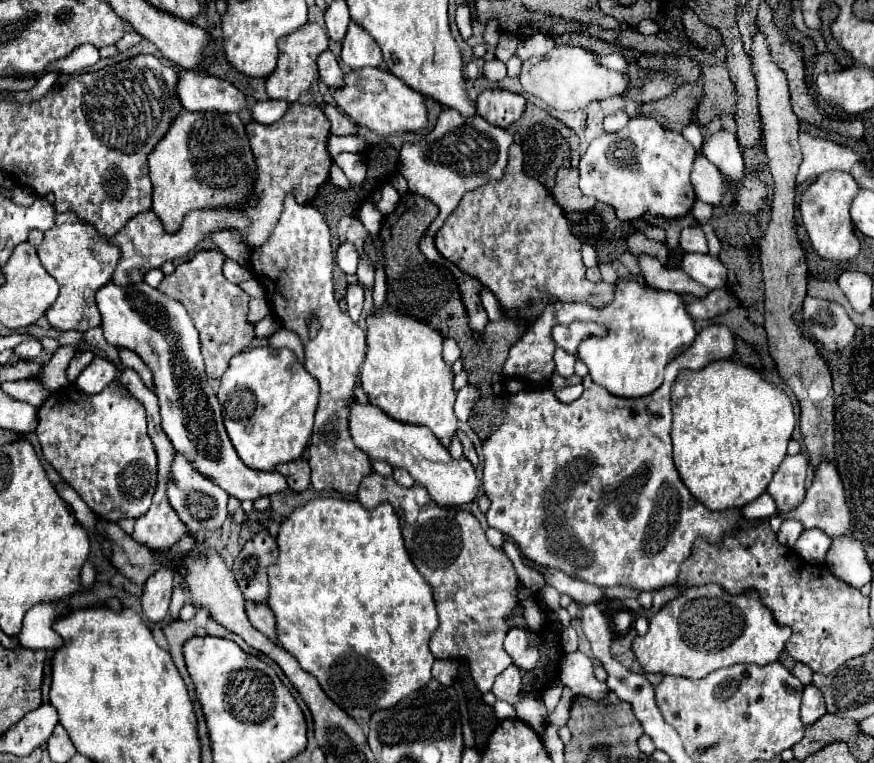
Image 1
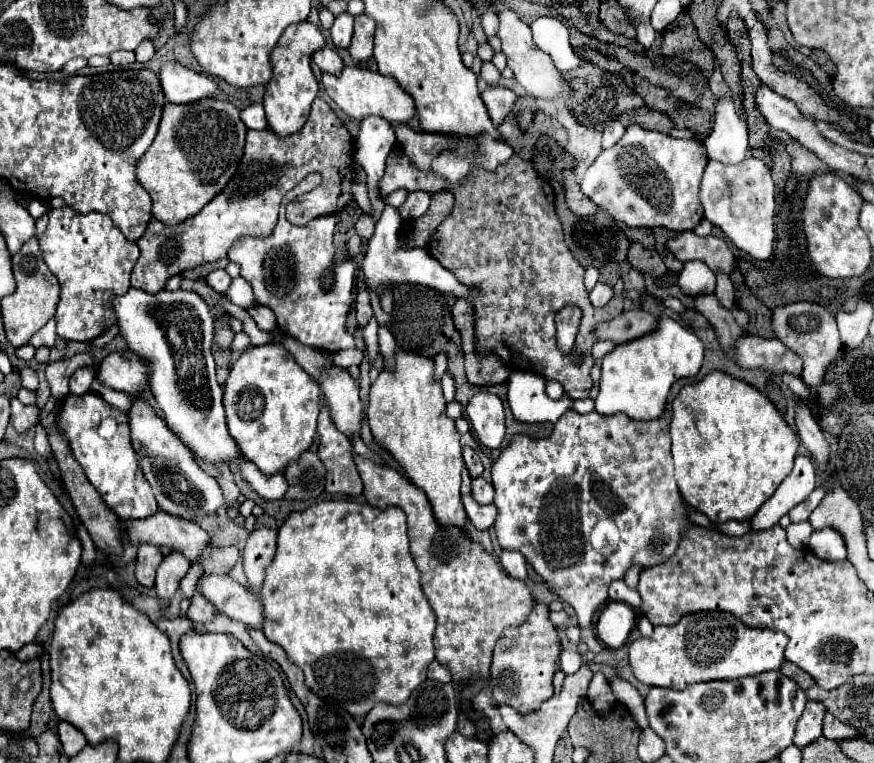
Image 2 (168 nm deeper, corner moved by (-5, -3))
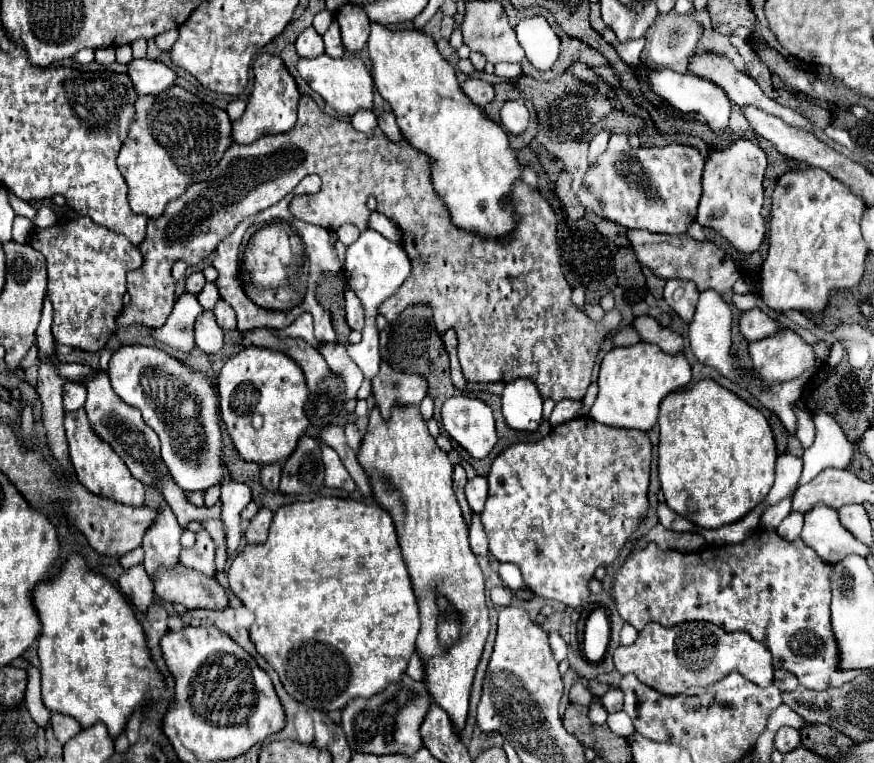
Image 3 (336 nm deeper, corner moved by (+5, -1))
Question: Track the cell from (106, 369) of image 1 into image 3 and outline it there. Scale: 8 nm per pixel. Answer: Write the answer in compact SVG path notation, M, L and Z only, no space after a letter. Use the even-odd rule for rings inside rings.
M131 345L115 351L107 375L115 393L127 405L137 407L143 421L159 435L161 459L183 491L205 491L221 483L227 465L217 415L219 395L215 381L207 373L179 363L179 359L159 347Z

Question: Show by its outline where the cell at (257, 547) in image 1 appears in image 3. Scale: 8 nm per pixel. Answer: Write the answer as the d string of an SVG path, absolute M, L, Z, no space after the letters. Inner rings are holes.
M267 507L259 509L259 513L249 521L249 527L245 531L247 543L263 543L267 539L271 517L273 517L271 509L267 509Z

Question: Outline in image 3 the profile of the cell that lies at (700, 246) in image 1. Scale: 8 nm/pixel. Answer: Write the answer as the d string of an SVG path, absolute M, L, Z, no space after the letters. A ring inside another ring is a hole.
M627 231L627 239L635 249L639 265L649 267L653 275L661 279L685 279L693 281L697 289L703 293L713 289L717 293L725 293L733 289L735 281L739 279L739 271L733 259L723 253L715 243L697 243L689 235L661 235L661 233L647 233L647 231Z

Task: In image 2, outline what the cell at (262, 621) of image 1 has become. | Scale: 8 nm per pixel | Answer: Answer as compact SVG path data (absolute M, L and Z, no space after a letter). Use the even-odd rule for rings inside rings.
M203 577L197 589L229 619L241 621L245 625L263 625L263 605L261 601L243 585L231 577Z

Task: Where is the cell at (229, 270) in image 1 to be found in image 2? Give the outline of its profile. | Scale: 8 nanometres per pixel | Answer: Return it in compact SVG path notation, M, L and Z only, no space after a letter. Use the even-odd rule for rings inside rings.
M215 269L215 271L211 271L211 273L207 275L207 281L209 281L209 285L211 285L213 289L217 289L217 293L225 293L227 287L231 285L231 277L227 275L225 269Z

